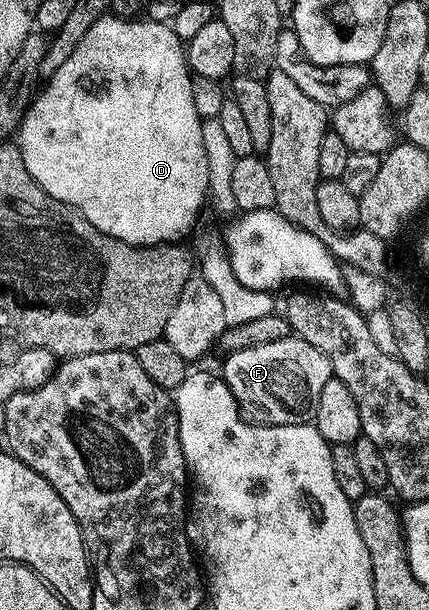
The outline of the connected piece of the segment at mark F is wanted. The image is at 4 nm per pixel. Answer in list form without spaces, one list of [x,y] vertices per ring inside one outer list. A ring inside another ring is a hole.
[[[290,334],[279,342],[264,346],[241,347],[224,357],[223,379],[237,400],[242,416],[259,424],[307,424],[317,415],[319,393],[326,382],[334,379],[331,362],[311,342]]]

